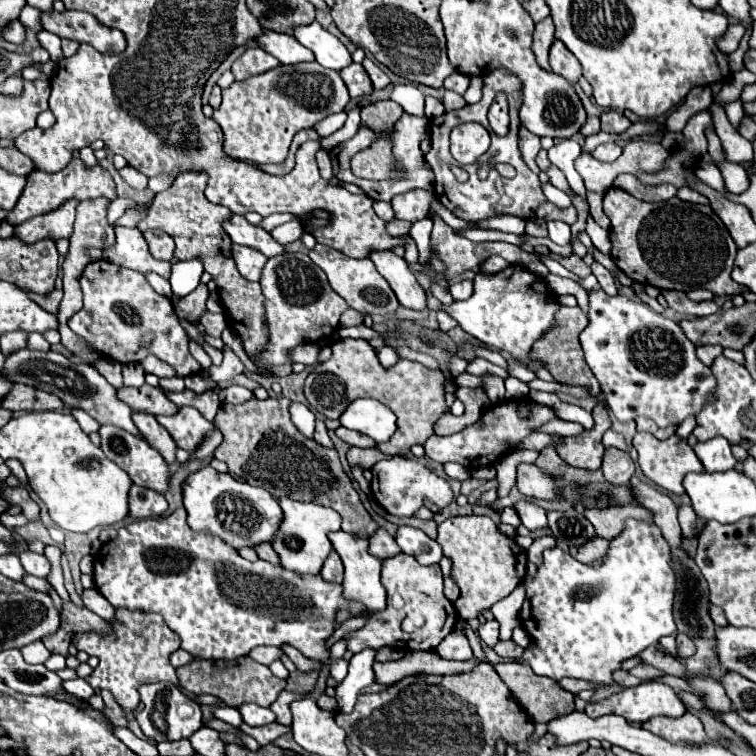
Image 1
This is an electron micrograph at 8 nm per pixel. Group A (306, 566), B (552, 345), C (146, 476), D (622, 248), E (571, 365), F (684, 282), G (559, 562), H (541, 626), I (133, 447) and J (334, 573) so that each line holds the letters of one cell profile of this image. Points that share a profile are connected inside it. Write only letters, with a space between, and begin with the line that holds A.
A
B E
C I
D F
G H
J

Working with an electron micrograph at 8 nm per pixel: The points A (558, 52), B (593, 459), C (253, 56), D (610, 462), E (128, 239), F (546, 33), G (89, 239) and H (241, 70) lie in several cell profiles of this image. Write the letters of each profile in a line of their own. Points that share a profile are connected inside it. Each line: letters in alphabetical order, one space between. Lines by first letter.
A
B
C H
D
E
F
G

